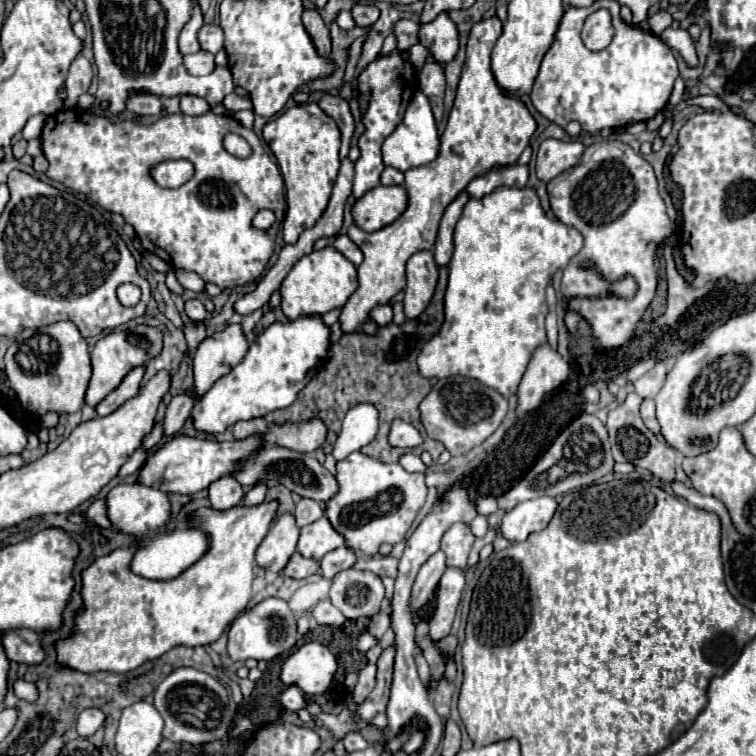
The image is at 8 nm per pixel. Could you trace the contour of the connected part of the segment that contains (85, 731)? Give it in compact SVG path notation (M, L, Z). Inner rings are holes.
M85 709L79 719L77 719L77 733L81 737L89 737L93 735L99 727L103 727L105 723L105 715L99 709Z

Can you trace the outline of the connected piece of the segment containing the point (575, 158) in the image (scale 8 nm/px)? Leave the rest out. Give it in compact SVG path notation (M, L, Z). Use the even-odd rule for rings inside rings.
M545 139L537 153L537 177L545 183L561 175L563 171L575 167L583 155L583 145L577 141L557 141Z

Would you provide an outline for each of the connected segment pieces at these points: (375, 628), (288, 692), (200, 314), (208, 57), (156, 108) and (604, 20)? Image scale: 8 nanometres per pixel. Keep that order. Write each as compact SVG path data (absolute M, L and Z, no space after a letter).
M377 615L375 619L371 617L371 623L369 623L369 627L367 627L367 631L371 633L371 635L375 635L375 637L383 637L383 633L389 629L389 625L391 625L391 621L389 621L389 615Z
M295 685L287 687L287 689L281 693L279 701L281 701L281 705L283 705L285 709L289 709L289 711L299 711L299 709L305 709L305 707L307 707L303 691L299 691L299 687L295 687Z
M189 299L185 301L185 313L189 315L189 319L193 321L203 321L207 311L205 311L205 305L201 303L201 299Z
M197 51L193 55L185 55L185 67L191 75L209 75L215 69L215 55L209 51Z
M131 93L125 101L127 109L139 117L149 117L149 115L157 115L161 111L161 99L157 95L151 93Z
M599 9L593 15L587 17L585 27L583 27L583 43L591 51L601 51L613 41L613 23L611 23L611 13L607 9Z

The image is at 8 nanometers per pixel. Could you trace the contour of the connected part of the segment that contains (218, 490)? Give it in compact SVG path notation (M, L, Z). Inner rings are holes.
M221 477L209 485L209 501L217 511L235 507L243 499L243 489L233 477Z

